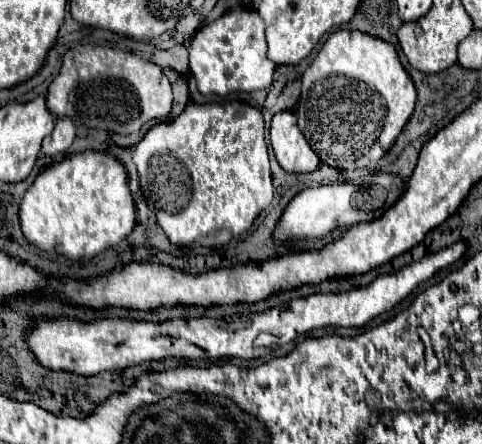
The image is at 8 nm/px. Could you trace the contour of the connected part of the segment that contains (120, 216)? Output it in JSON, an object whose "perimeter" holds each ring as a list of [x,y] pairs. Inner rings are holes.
{"perimeter":[[[103,151],[75,153],[41,171],[19,207],[25,239],[71,261],[93,259],[109,247],[117,247],[137,225],[133,213],[127,171],[115,155]]]}

